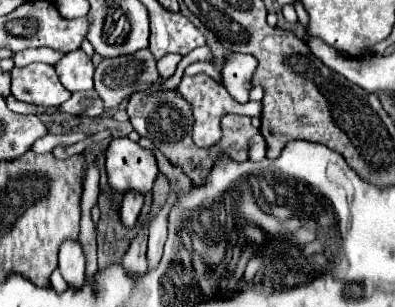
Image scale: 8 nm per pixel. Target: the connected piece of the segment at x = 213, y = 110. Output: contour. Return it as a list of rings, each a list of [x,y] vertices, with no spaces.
[[[197,74],[194,77],[188,77],[188,75],[184,75],[182,77],[182,81],[180,81],[180,85],[178,85],[178,91],[190,101],[190,105],[192,105],[192,113],[194,113],[194,119],[196,119],[196,123],[194,123],[194,131],[192,131],[192,137],[194,137],[194,143],[198,145],[198,147],[210,147],[210,145],[214,145],[218,139],[220,139],[220,117],[224,115],[224,113],[246,113],[246,115],[250,115],[250,117],[258,117],[260,115],[260,109],[262,109],[262,105],[260,105],[260,101],[248,101],[248,103],[238,103],[238,101],[234,101],[228,93],[226,93],[226,89],[224,89],[224,85],[222,83],[218,83],[218,81],[214,81],[212,77],[208,77],[205,74]]]

